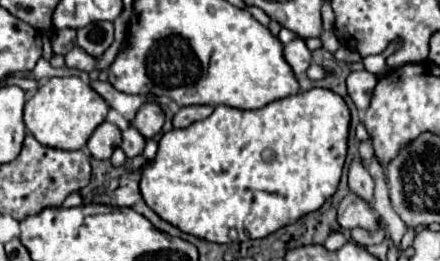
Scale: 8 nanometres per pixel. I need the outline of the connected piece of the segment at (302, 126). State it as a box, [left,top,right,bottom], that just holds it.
[139,88,349,244]

